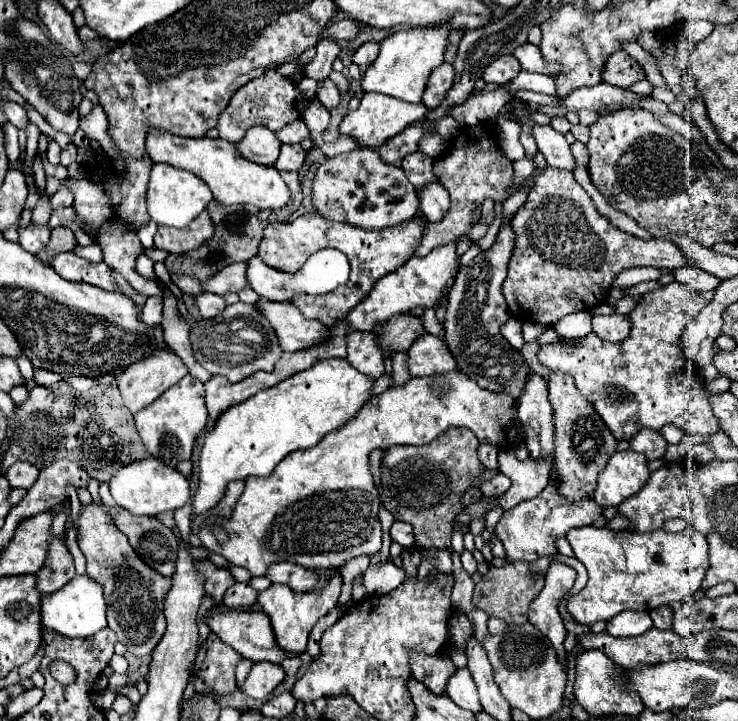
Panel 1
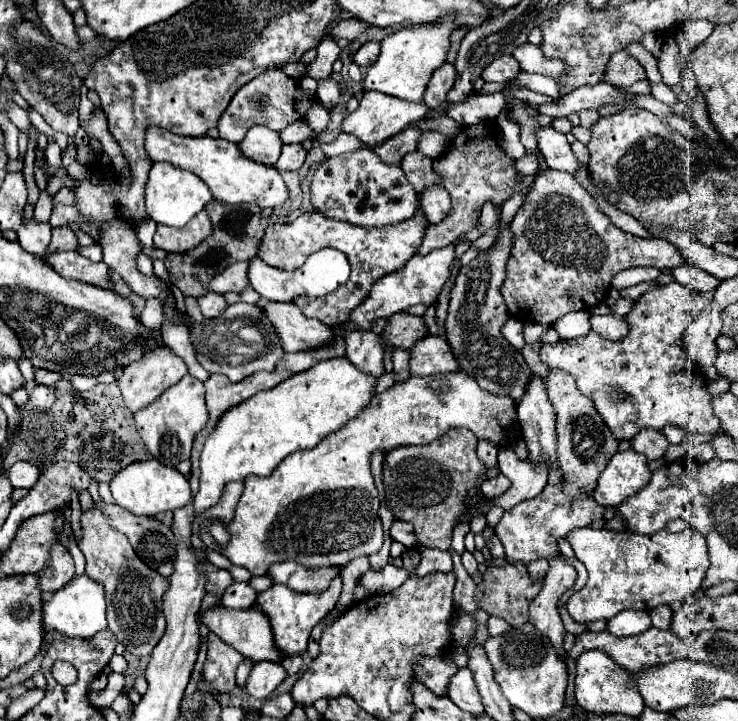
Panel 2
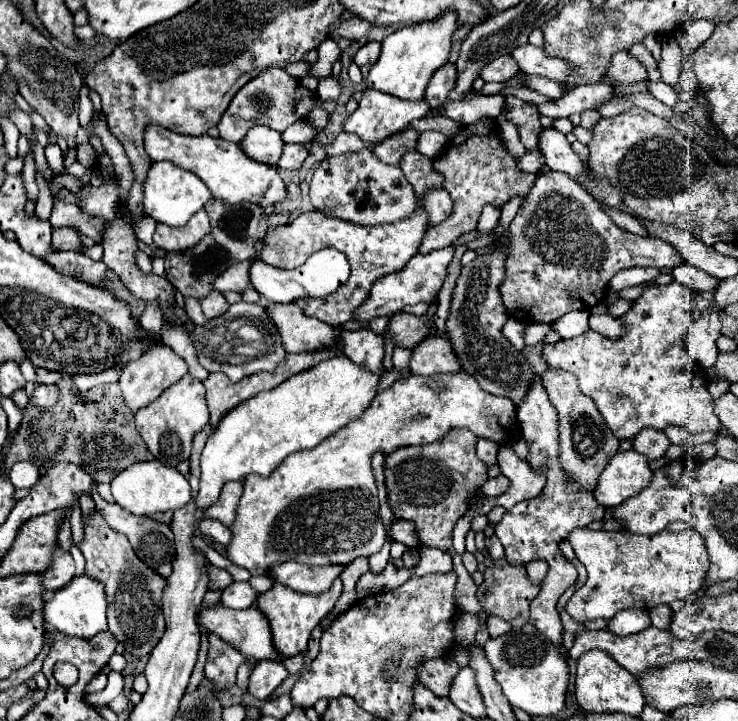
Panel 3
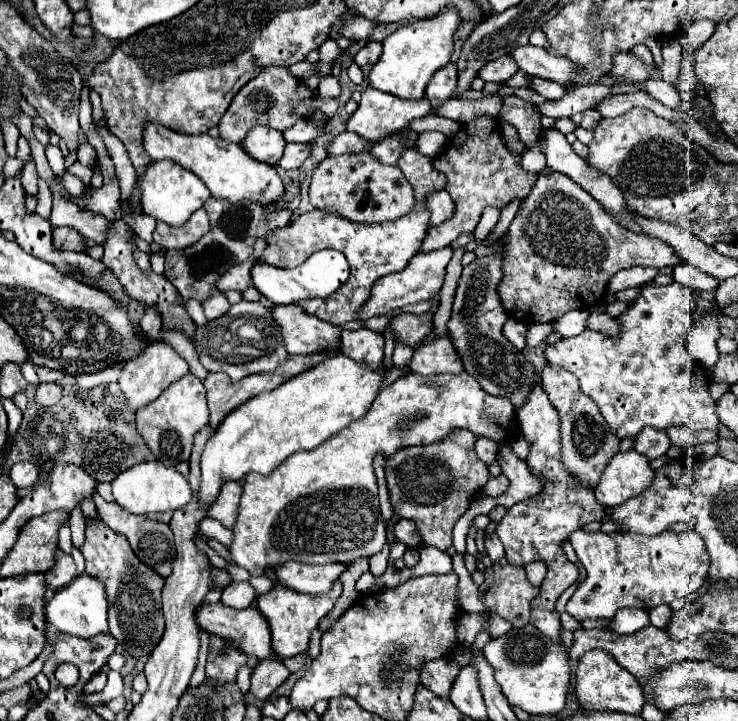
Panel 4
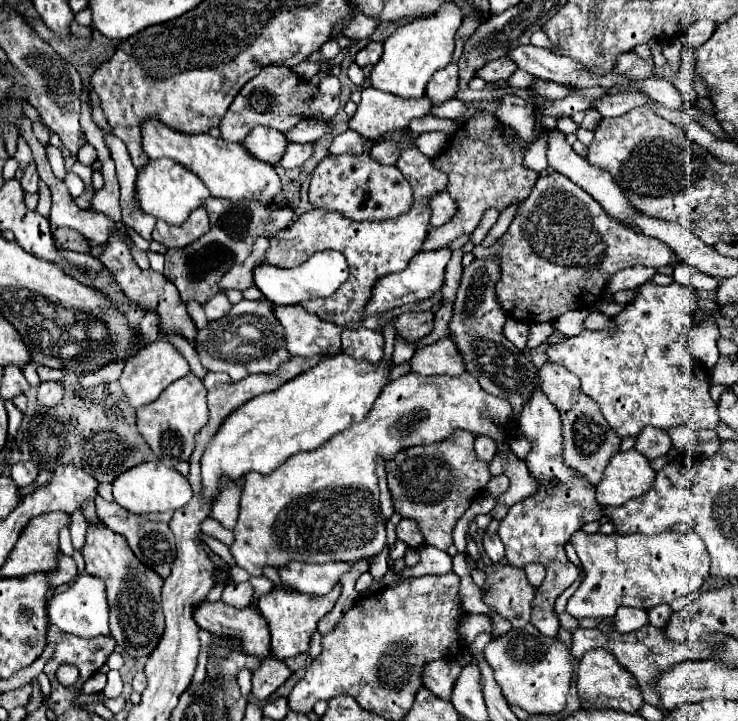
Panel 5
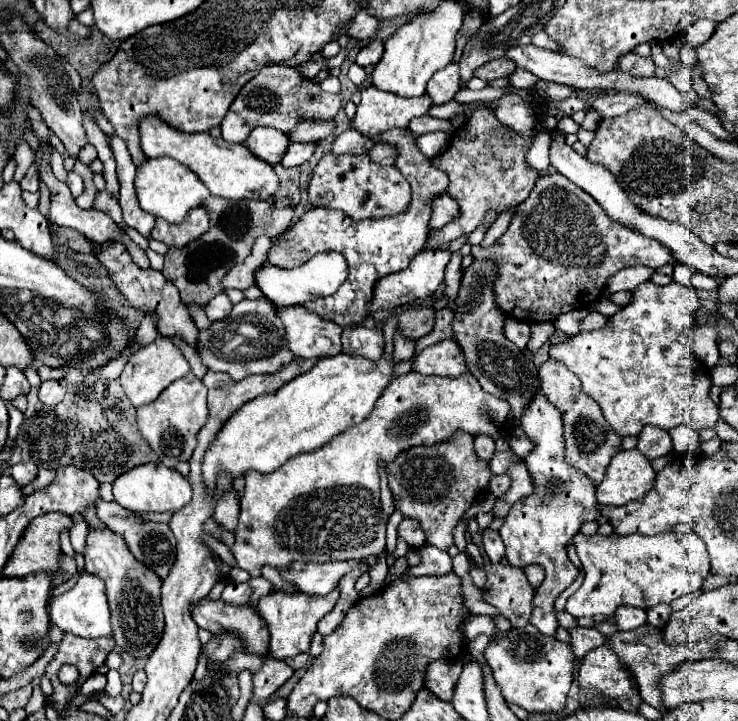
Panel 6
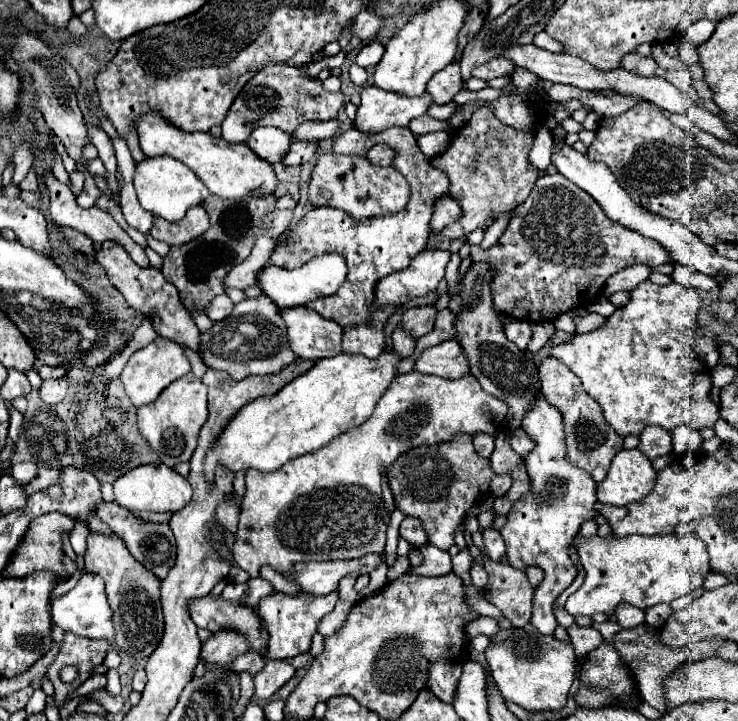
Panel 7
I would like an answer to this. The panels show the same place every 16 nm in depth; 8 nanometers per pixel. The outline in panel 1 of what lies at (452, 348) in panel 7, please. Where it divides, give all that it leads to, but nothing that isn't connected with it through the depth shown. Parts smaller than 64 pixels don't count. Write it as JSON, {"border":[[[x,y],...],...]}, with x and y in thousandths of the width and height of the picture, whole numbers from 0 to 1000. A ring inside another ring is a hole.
{"border":[[[575,463],[553,485],[556,521],[585,521],[618,513],[618,499],[607,485],[607,477],[585,463]]]}

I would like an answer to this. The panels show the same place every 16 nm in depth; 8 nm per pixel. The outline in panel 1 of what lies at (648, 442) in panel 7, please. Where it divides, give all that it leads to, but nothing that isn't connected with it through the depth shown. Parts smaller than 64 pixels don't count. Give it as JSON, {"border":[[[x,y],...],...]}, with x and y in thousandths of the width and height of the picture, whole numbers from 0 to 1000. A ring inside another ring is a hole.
{"border":[[[870,594],[856,610],[854,610],[854,621],[873,630],[878,638],[892,638],[902,630],[905,613],[902,607],[892,599],[892,596],[881,596],[881,594]]]}

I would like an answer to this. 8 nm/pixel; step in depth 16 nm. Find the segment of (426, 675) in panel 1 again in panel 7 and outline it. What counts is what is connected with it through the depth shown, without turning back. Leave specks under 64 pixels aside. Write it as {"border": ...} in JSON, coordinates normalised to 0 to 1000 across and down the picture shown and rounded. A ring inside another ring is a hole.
{"border":[[[591,918],[580,935],[580,954],[604,976],[612,976],[618,965],[621,940],[626,935],[626,921],[618,918]]]}

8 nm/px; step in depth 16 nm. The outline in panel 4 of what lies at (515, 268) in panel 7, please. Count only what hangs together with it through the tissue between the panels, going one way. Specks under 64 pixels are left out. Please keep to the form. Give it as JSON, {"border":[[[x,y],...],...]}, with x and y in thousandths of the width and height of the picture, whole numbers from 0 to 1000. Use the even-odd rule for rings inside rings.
{"border":[[[759,239],[729,244],[686,327],[667,341],[642,344],[646,356],[673,350],[683,355],[678,419],[691,441],[707,447],[751,447],[772,430],[791,427],[791,422],[794,427],[813,422],[824,388],[843,372],[900,372],[924,363],[897,333],[859,325],[835,311],[794,264]]]}

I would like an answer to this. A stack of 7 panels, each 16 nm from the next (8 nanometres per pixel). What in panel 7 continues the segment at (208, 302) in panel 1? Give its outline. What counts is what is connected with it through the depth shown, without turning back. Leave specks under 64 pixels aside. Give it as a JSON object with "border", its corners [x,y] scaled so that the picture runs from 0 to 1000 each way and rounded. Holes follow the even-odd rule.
{"border":[[[298,408],[298,411],[293,411],[293,416],[287,416],[287,422],[282,427],[282,441],[287,447],[298,447],[298,444],[304,444],[304,441],[312,438],[314,427],[317,427],[314,416],[306,408]]]}

